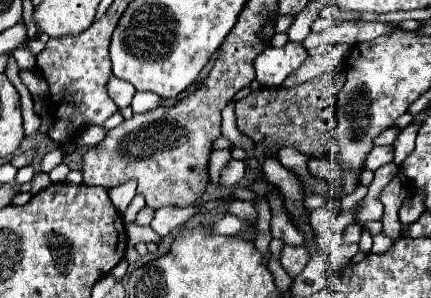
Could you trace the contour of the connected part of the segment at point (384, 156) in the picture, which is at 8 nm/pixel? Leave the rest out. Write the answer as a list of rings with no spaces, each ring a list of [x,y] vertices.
[[[378,146],[378,148],[372,148],[372,152],[366,156],[364,168],[378,170],[380,166],[384,166],[392,160],[394,160],[394,146]]]

